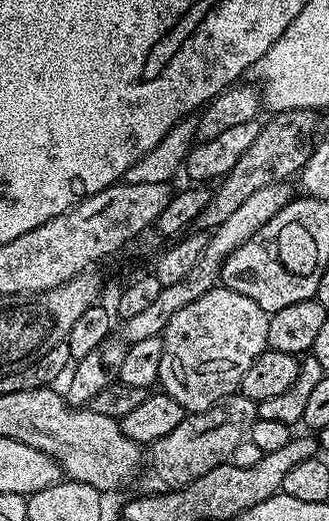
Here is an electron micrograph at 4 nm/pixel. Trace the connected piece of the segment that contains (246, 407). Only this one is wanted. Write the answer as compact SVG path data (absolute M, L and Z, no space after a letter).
M233 394L204 412L185 415L184 420L166 434L166 438L158 438L147 445L146 471L139 477L139 491L144 494L173 492L182 486L190 486L190 482L202 478L202 474L210 474L210 470L219 464L229 463L240 443L245 443L249 428L257 419L256 406L257 401Z

